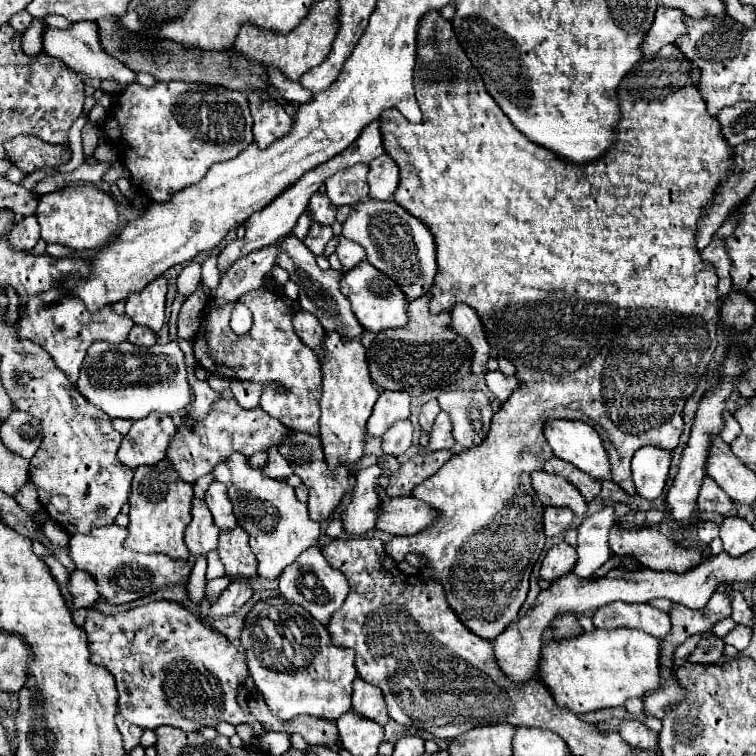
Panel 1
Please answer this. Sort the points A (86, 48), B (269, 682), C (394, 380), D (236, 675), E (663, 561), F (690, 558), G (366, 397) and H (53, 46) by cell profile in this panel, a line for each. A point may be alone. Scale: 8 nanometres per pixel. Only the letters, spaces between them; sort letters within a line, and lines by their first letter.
A H
B
C
D
E F
G

